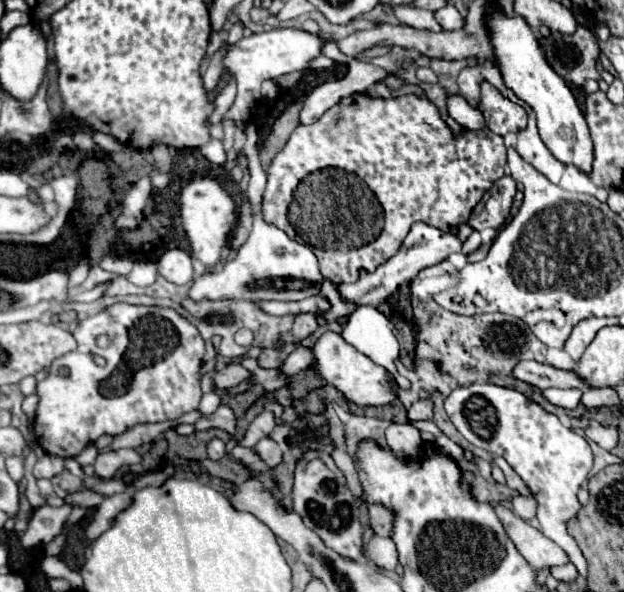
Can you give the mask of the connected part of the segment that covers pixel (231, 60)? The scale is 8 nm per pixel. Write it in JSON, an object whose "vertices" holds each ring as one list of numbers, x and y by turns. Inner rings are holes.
{"vertices":[[275,28,269,32,253,34,249,38,241,38,235,46,229,46,229,52,223,60,225,68,235,74,237,78,237,98,233,106,223,117,223,120,231,120,235,126,243,128,249,112,257,106,259,100,259,88,263,80,275,80,283,74,295,72,295,70,305,70,317,56,321,56,323,44,331,40,323,34,309,34,301,28]]}

